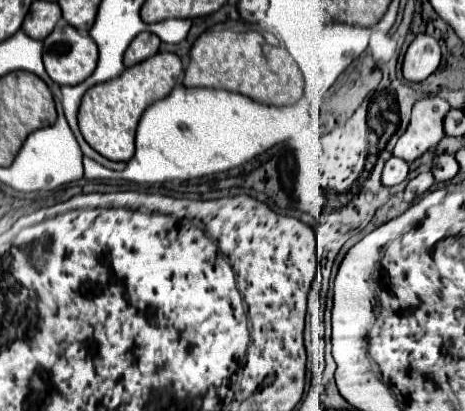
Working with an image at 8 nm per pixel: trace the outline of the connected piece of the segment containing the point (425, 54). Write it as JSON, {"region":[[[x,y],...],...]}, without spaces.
{"region":[[[417,35],[403,59],[403,77],[407,81],[427,79],[441,63],[441,47],[429,35]]]}

